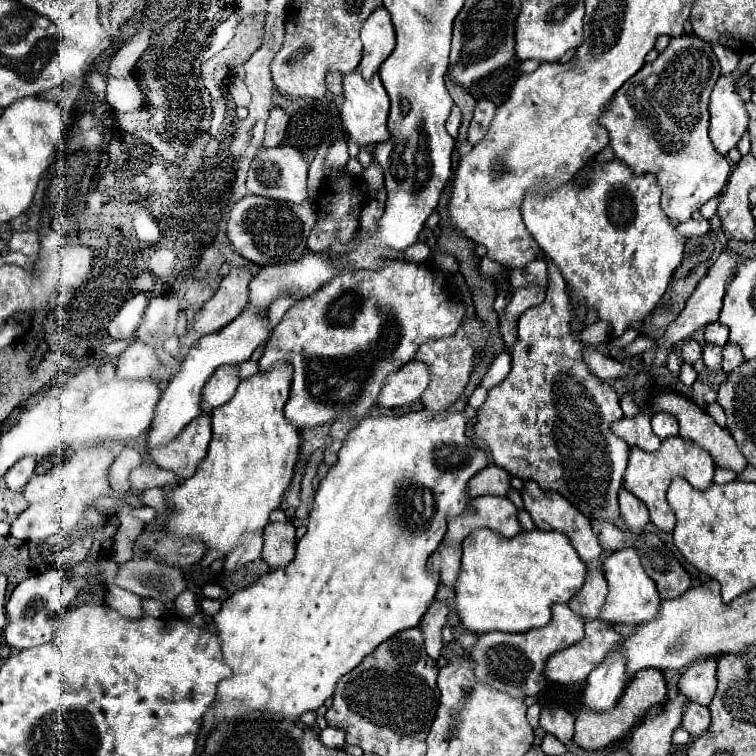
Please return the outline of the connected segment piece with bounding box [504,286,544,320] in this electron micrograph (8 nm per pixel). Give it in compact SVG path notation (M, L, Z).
M530 286L530 288L520 288L512 294L510 304L506 306L504 314L512 320L518 320L528 308L538 306L544 300L544 290L540 290L540 286Z

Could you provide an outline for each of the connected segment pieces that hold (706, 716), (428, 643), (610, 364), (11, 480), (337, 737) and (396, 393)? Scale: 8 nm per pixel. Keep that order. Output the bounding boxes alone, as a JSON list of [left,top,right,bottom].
[[680,702,710,738],[418,600,450,660],[582,348,630,380],[4,458,36,492],[320,728,344,748],[378,360,430,408]]

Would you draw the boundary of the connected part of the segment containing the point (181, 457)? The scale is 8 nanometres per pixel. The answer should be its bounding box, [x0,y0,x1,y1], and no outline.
[148,414,210,480]

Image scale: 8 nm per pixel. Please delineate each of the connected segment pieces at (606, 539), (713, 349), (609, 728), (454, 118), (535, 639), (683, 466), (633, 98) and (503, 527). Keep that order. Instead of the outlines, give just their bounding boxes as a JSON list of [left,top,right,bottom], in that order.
[[592,520,626,550],[702,344,722,372],[574,668,668,750],[446,106,460,138],[468,604,584,696],[624,436,716,532],[600,36,730,222],[444,496,522,544]]

